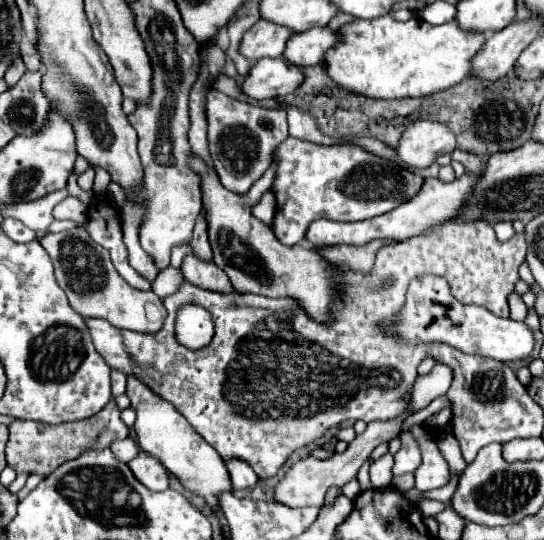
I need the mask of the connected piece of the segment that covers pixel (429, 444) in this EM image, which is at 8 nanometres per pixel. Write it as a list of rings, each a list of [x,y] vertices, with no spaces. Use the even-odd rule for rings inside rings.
[[[414,425],[412,431],[416,433],[420,449],[422,449],[422,463],[414,471],[416,487],[420,491],[432,491],[432,489],[440,489],[440,487],[448,485],[450,479],[452,479],[452,473],[450,473],[448,461],[438,451],[438,445],[432,439],[424,437],[420,425]]]

